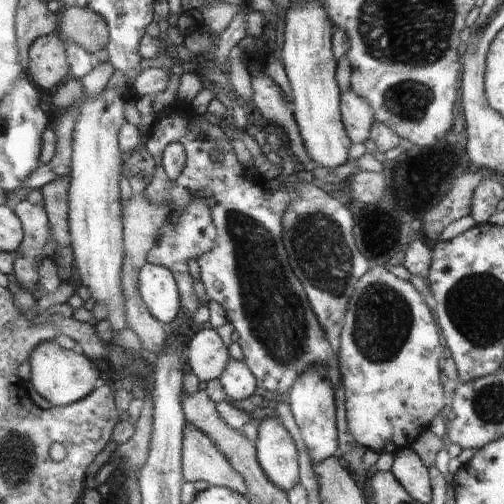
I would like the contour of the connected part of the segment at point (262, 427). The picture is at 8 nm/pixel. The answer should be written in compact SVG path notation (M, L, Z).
M278 416L264 417L256 423L257 460L269 480L288 491L298 484L298 450Z

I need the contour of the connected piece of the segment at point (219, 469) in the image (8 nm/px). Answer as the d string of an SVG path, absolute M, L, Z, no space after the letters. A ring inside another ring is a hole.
M187 425L185 435L184 468L186 481L204 481L211 487L227 487L245 496L246 484L229 462L229 458L217 448L209 435Z

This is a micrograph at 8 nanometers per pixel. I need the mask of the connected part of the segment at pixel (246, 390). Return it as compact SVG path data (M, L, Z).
M232 360L221 380L230 402L240 403L258 391L255 377L243 361Z

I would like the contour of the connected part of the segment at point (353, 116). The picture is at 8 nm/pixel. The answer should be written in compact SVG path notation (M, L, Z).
M350 88L341 94L340 110L350 140L369 144L369 131L375 124L369 105Z

